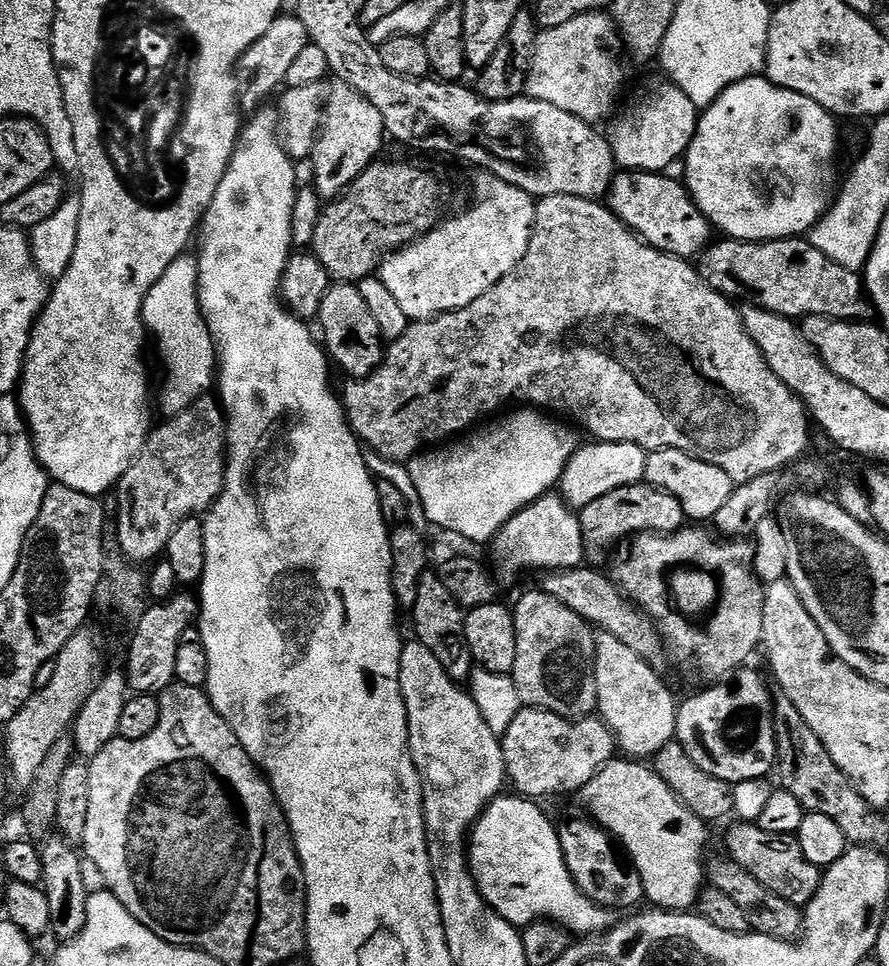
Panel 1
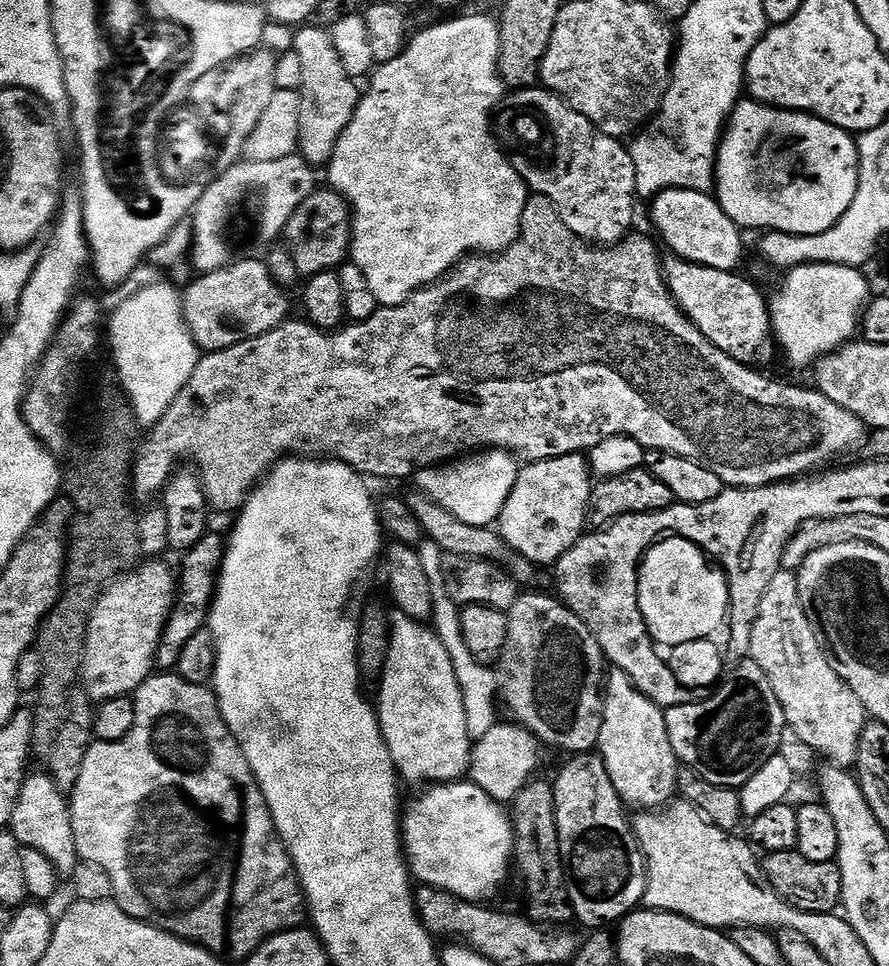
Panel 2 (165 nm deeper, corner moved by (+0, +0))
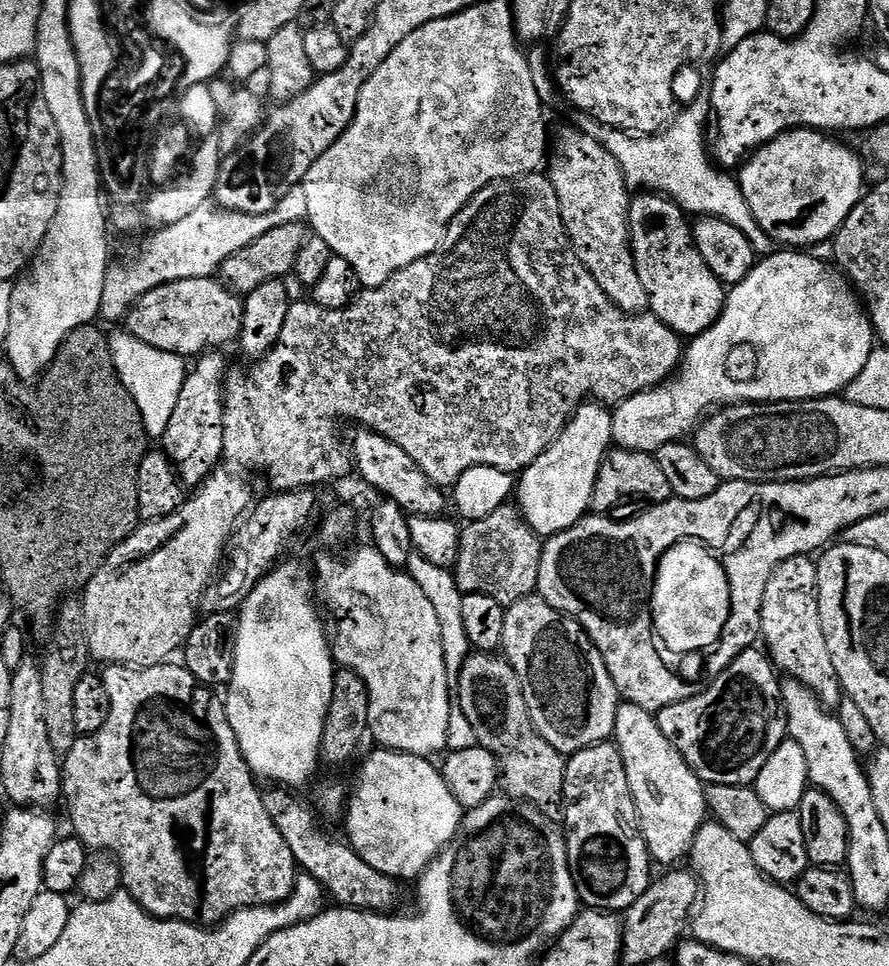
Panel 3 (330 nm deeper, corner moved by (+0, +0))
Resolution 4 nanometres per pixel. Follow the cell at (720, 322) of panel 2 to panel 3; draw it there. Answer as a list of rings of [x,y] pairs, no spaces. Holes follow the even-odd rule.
[[[640,194],[631,201],[628,210],[628,233],[631,236],[632,256],[636,261],[638,277],[648,291],[651,311],[673,332],[684,338],[700,336],[724,311],[725,285],[706,266],[702,254],[692,239],[693,225],[687,224],[686,213],[674,200],[663,194]]]

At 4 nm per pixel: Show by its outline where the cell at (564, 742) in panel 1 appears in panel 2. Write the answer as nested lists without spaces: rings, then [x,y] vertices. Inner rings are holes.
[[[497,722],[487,731],[486,736],[475,741],[470,765],[471,783],[478,785],[490,798],[507,805],[537,775],[540,768],[542,745],[534,733],[519,723],[503,724]]]

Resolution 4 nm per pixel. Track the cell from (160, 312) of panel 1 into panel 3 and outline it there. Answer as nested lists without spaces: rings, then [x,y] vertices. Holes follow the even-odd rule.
[[[120,330],[120,333],[116,335],[112,334],[109,344],[112,352],[112,365],[124,388],[136,402],[145,431],[151,439],[161,439],[170,424],[170,417],[177,405],[178,394],[181,393],[188,373],[185,359],[166,351],[160,351],[156,347],[146,346],[124,330]]]

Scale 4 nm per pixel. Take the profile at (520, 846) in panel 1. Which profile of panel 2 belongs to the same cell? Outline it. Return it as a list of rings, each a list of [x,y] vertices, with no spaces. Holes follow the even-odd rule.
[[[453,782],[450,784],[432,784],[425,787],[421,796],[416,796],[412,801],[407,801],[406,807],[402,812],[402,852],[405,852],[406,863],[410,869],[411,875],[415,877],[421,885],[438,888],[442,892],[449,892],[463,900],[473,902],[488,902],[492,895],[503,886],[508,880],[508,867],[511,869],[514,864],[514,853],[516,850],[516,832],[512,828],[512,817],[509,809],[497,802],[494,798],[490,798],[490,794],[486,794],[486,790],[482,790],[478,785],[471,782]]]

